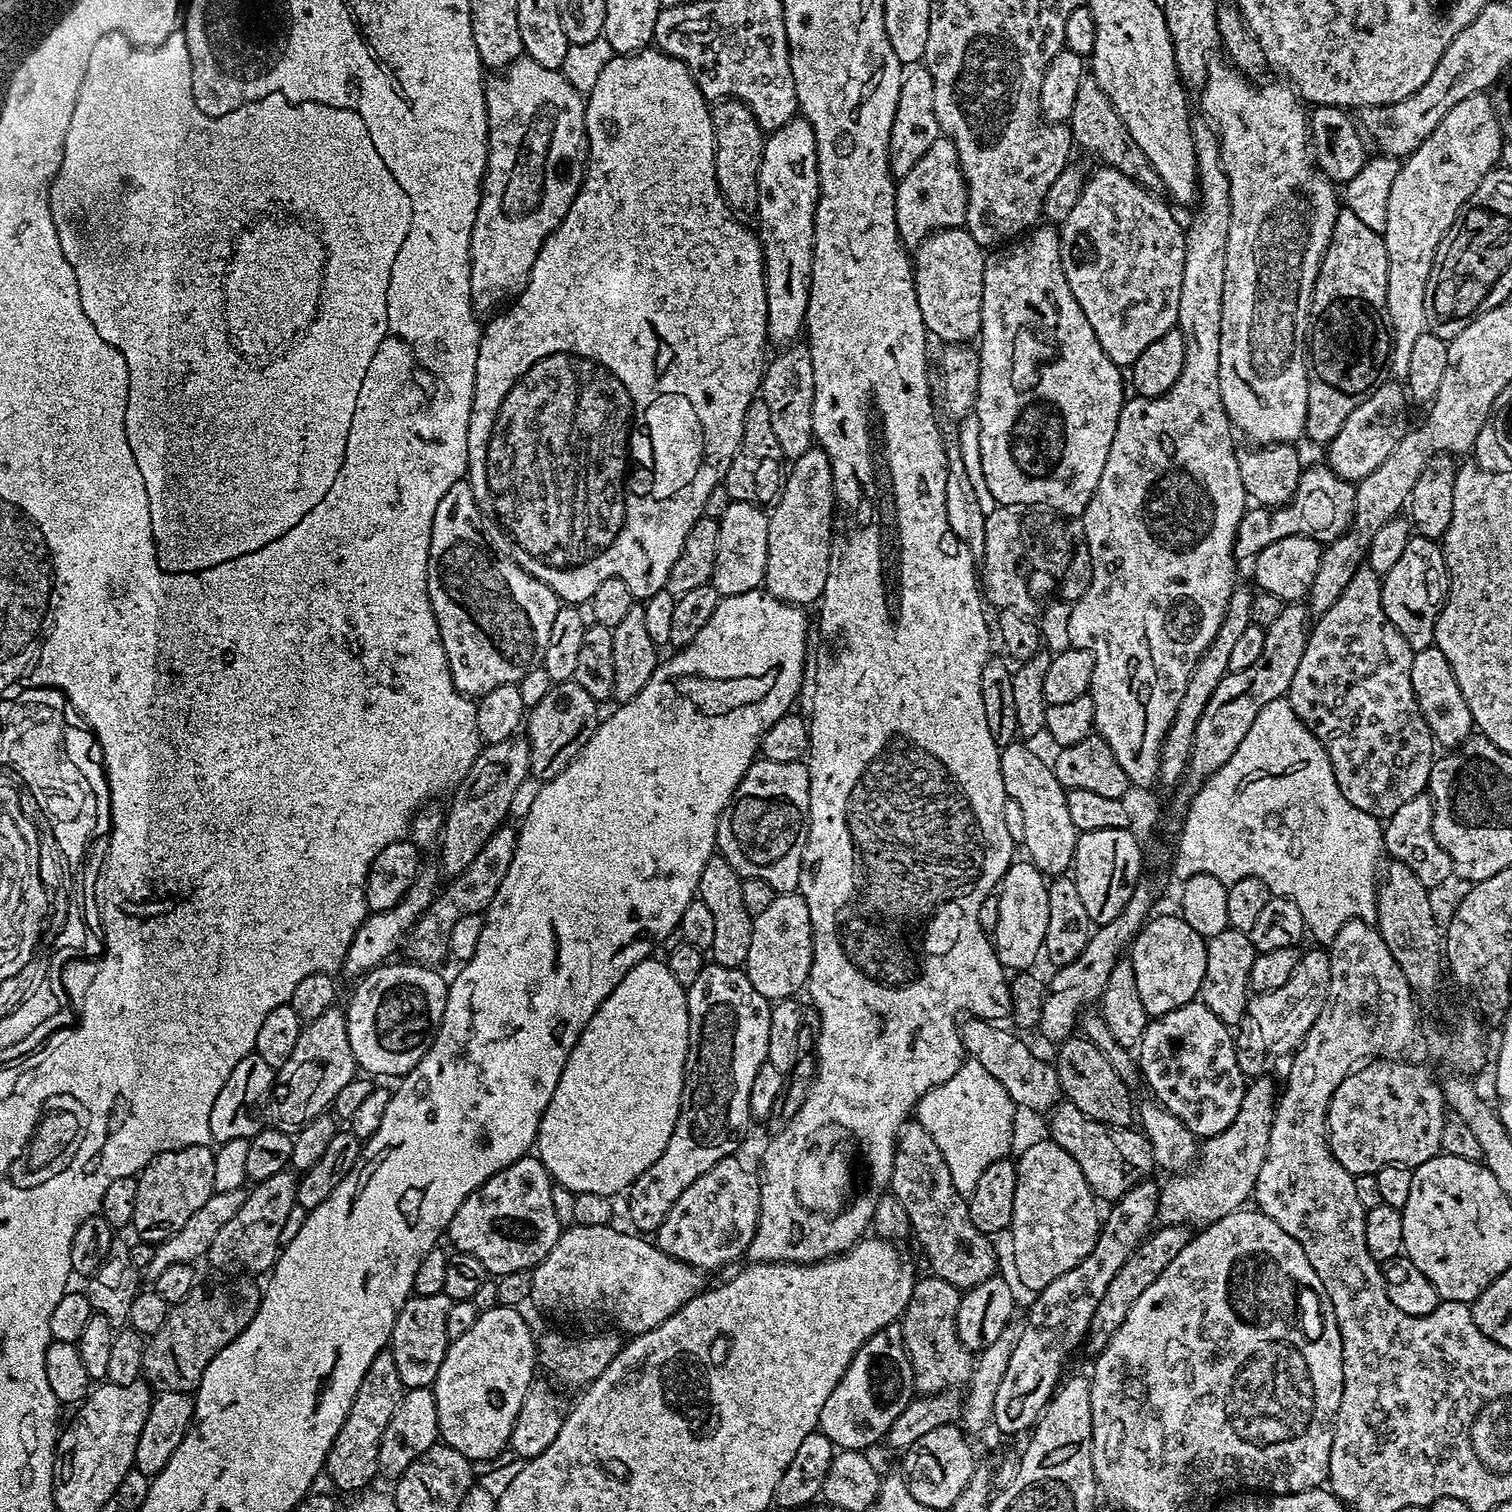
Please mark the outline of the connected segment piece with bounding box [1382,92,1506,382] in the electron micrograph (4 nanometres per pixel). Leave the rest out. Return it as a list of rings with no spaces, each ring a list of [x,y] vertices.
[[[1479,92],[1454,106],[1438,126],[1401,163],[1398,178],[1394,178],[1394,186],[1390,188],[1390,202],[1386,202],[1386,226],[1383,230],[1384,245],[1388,255],[1386,266],[1386,310],[1392,323],[1392,355],[1390,372],[1397,381],[1408,379],[1410,370],[1410,353],[1417,339],[1428,328],[1426,322],[1426,282],[1430,282],[1430,270],[1436,257],[1442,238],[1454,226],[1454,218],[1462,210],[1462,206],[1478,190],[1482,178],[1490,174],[1500,163],[1500,151],[1506,143],[1500,132],[1500,123],[1496,117],[1495,103],[1485,93]]]

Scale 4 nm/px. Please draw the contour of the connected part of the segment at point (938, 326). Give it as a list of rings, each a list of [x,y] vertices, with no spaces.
[[[967,227],[946,228],[942,232],[934,232],[920,243],[920,247],[914,252],[914,275],[916,277],[916,293],[918,294],[918,310],[922,310],[922,322],[928,327],[929,333],[940,340],[944,340],[945,345],[966,344],[975,341],[980,334],[980,323],[982,322],[982,282],[984,281],[984,258],[986,252],[970,238]]]

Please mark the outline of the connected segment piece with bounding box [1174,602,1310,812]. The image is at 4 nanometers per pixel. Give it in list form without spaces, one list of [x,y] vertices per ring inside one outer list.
[[[1298,602],[1285,605],[1281,617],[1265,629],[1263,648],[1257,661],[1245,670],[1229,672],[1219,682],[1198,720],[1186,777],[1175,789],[1174,806],[1180,812],[1191,804],[1202,784],[1234,756],[1234,751],[1238,750],[1242,739],[1246,738],[1247,731],[1253,726],[1258,711],[1267,702],[1283,699],[1287,695],[1305,652],[1309,631],[1310,614],[1307,607]]]

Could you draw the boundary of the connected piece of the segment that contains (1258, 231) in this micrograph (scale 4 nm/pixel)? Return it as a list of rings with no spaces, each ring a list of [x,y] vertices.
[[[1227,62],[1213,63],[1208,70],[1208,78],[1202,91],[1199,93],[1200,104],[1204,107],[1204,112],[1209,121],[1214,125],[1220,137],[1220,157],[1222,158],[1222,166],[1226,170],[1226,178],[1230,182],[1230,238],[1226,242],[1226,282],[1222,286],[1222,330],[1220,331],[1220,365],[1218,366],[1218,378],[1220,379],[1220,389],[1222,390],[1222,406],[1228,415],[1228,421],[1232,423],[1233,429],[1237,433],[1240,432],[1256,446],[1267,446],[1270,444],[1286,444],[1289,442],[1296,442],[1299,436],[1305,435],[1304,427],[1306,426],[1306,410],[1308,409],[1308,362],[1306,359],[1306,341],[1310,335],[1308,326],[1308,311],[1312,309],[1312,291],[1314,290],[1314,282],[1320,273],[1320,263],[1324,257],[1324,251],[1327,250],[1329,242],[1332,241],[1332,231],[1334,230],[1334,222],[1337,216],[1342,212],[1342,200],[1338,195],[1337,185],[1333,184],[1328,179],[1327,175],[1321,169],[1317,168],[1313,157],[1310,155],[1310,137],[1308,135],[1308,117],[1309,113],[1306,111],[1305,105],[1302,103],[1301,97],[1298,95],[1295,88],[1289,86],[1287,83],[1279,82],[1280,84],[1264,84],[1259,88],[1259,83],[1253,82],[1249,77],[1243,76],[1237,68],[1232,67]]]

